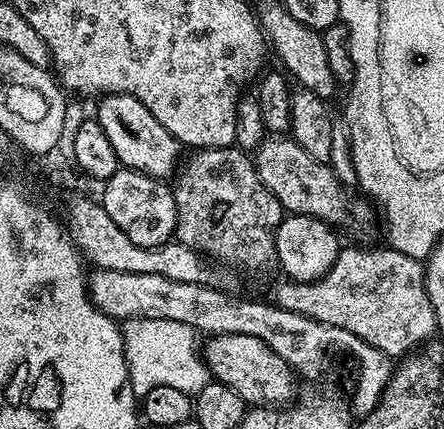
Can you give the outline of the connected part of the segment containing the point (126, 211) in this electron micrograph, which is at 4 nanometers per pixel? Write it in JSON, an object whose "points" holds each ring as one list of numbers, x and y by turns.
{"points":[[121,168,103,183,102,190,104,190,102,205,106,216,110,216,110,220,114,220,114,224,118,224,118,228,122,228,122,232,126,232,130,240,134,240,134,244,142,248,154,248,173,241,176,232,176,201,171,189,161,179,151,178,137,170]]}

